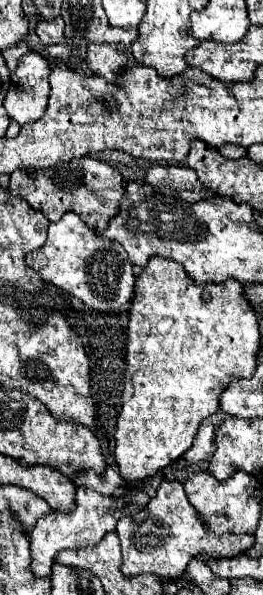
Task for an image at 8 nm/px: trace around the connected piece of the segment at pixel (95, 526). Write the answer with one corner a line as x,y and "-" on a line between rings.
77,488
77,508
73,512
61,512
61,510
53,510
49,516
39,518
35,530
31,532
31,556
33,556
33,574
37,578
49,576
51,574
51,566
53,566
53,558
57,552
65,550
65,548
81,548
81,546
97,546
97,542
111,530
115,530
115,524
121,516
125,514
137,514
137,510
141,510
141,506
145,506
145,502
149,502
151,496
145,490
135,490
129,496
101,496
95,490
85,490
85,488

